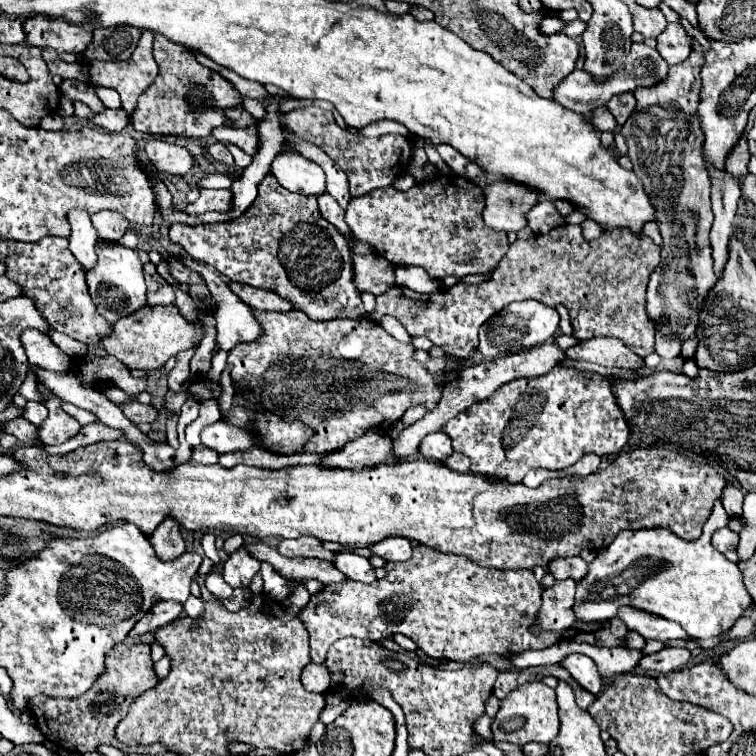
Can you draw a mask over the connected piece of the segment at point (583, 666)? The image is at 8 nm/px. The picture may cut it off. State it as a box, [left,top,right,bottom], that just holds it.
[560,653,602,695]

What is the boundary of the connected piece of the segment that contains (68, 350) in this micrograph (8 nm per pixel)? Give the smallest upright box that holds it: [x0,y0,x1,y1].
[48,331,86,357]

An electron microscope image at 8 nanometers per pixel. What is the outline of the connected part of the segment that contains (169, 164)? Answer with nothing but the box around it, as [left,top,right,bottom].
[144,139,194,175]

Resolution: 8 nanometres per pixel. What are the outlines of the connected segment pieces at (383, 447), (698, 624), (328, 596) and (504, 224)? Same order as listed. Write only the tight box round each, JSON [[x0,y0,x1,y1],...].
[[320,433,396,469],[574,505,754,639],[304,543,564,663],[484,179,542,231]]

